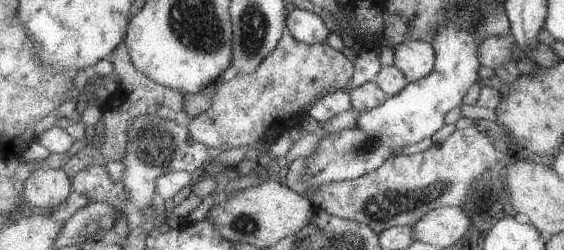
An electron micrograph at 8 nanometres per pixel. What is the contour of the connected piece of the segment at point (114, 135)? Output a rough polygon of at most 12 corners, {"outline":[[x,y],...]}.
{"outline":[[123,42],[108,56],[119,88],[104,109],[105,141],[62,168],[122,161],[132,122],[151,115],[187,127],[185,92],[153,80]]}

